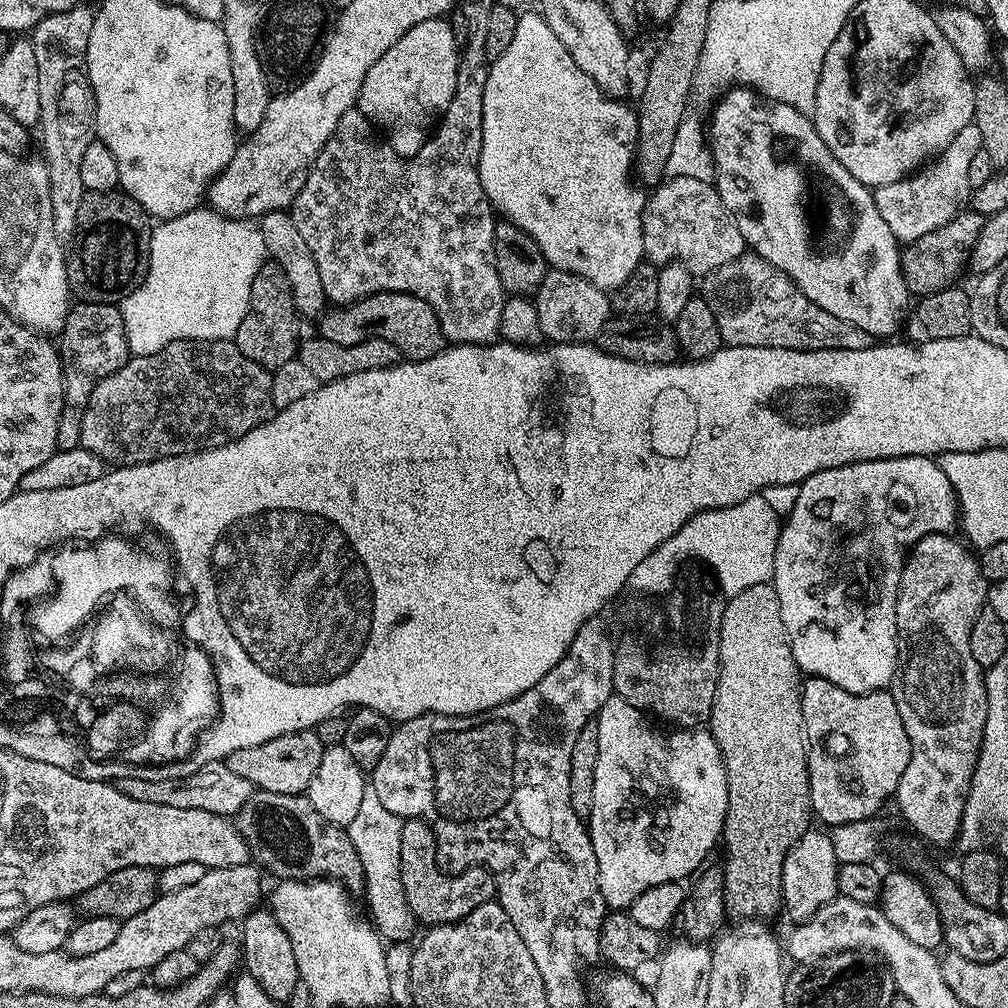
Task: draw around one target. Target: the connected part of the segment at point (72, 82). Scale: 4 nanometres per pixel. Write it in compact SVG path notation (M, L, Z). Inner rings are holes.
M87 6L56 12L38 22L30 32L34 58L38 61L38 131L44 139L42 159L48 167L54 234L61 242L71 241L76 234L78 210L86 195L79 175L82 153L94 139L96 127L96 99L88 81L88 43L93 15L93 9Z

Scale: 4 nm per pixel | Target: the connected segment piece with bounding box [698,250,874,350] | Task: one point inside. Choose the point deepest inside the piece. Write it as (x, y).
(755, 304)

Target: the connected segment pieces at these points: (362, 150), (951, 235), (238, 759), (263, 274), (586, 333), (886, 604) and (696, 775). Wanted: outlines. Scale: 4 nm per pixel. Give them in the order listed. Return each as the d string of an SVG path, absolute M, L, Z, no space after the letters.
M469 31L466 43L460 52L460 65L456 71L456 81L454 82L454 98L450 106L440 117L435 125L434 131L429 135L428 141L418 150L418 154L413 156L399 156L391 146L383 139L380 140L372 133L373 125L368 121L359 108L353 106L338 122L334 134L322 146L322 150L316 155L316 160L308 171L306 182L302 190L294 198L290 209L290 215L298 226L298 234L302 234L302 239L306 241L306 246L310 246L310 254L314 254L314 262L318 262L318 275L322 278L324 295L333 305L343 306L352 304L356 300L361 300L367 296L373 296L379 292L405 292L411 296L423 296L433 298L440 296L438 303L438 315L442 334L445 341L452 344L491 344L500 335L499 322L501 321L502 308L506 299L506 293L502 282L498 278L496 269L496 259L494 258L494 230L497 221L492 220L494 209L488 200L488 195L482 190L480 181L480 151L482 150L482 114L484 113L484 91L486 90L486 78L490 61L486 58L486 38L483 31Z
M961 210L950 222L938 226L930 234L922 234L922 238L909 240L903 245L900 254L900 265L904 281L909 293L919 298L929 296L943 288L951 288L957 283L960 271L966 268L972 255L974 242L978 242L978 234L982 230L985 217L979 212Z
M315 730L291 732L270 738L270 742L262 742L262 746L246 746L246 750L234 750L226 763L233 774L246 778L253 789L299 796L307 793L310 778L314 778L314 770L318 770L318 762L322 762L325 747Z
M268 262L254 278L254 286L250 286L250 306L238 326L234 342L250 362L258 362L258 366L275 370L286 362L297 359L302 333L300 333L301 317L294 306L294 298L290 294L290 286L284 273L275 264Z
M552 268L545 274L534 293L534 303L543 335L554 344L587 344L595 341L602 326L606 326L613 315L612 301L605 289L561 268Z
M899 456L889 460L867 460L857 464L838 466L830 470L822 470L795 489L796 501L788 512L788 520L783 521L778 538L778 546L774 554L774 566L771 584L776 587L778 602L782 610L782 622L786 626L788 641L792 647L792 657L801 673L808 676L826 678L826 682L834 682L834 686L842 686L842 690L850 690L854 694L879 692L887 689L896 679L900 645L896 638L896 599L900 593L900 579L904 562L908 553L924 536L935 532L945 534L953 531L958 524L958 505L956 491L952 489L950 478L940 468L939 463L930 456Z
M613 694L596 713L594 723L598 726L598 766L594 766L594 806L586 821L586 827L594 846L594 858L598 858L598 882L605 905L612 910L628 910L631 909L634 898L650 890L650 886L662 886L662 882L684 882L701 871L705 863L703 860L711 854L715 844L717 847L724 830L724 819L728 809L726 770L722 754L718 750L718 742L707 727L672 730L669 736L664 732L655 732L652 729L653 721L645 713L630 706L630 702L626 702L621 696Z

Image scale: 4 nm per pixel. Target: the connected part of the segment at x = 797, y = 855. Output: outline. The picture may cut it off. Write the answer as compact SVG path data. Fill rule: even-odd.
M809 830L790 846L782 862L782 908L792 922L808 920L815 912L822 910L826 902L838 895L836 879L840 873L840 864L834 854L834 842L827 831Z

